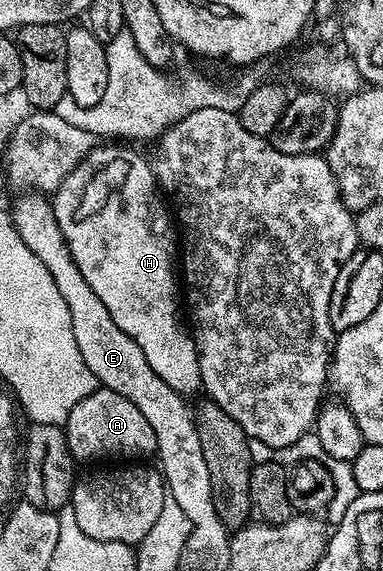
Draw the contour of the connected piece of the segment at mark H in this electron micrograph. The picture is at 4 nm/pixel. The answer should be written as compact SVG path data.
M101 144L67 173L59 189L54 191L51 207L81 276L89 280L89 288L93 288L101 304L109 308L113 324L117 324L117 328L121 328L121 332L145 352L149 368L153 368L169 388L191 396L195 389L198 391L202 387L203 381L195 339L185 325L184 315L183 318L179 315L181 282L177 277L177 226L166 204L168 206L148 159L146 162L137 151L126 150L123 146Z

